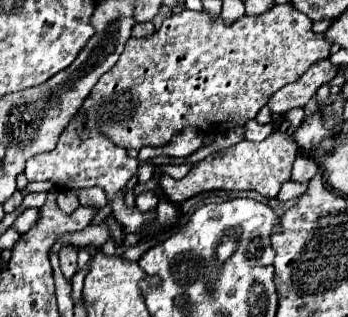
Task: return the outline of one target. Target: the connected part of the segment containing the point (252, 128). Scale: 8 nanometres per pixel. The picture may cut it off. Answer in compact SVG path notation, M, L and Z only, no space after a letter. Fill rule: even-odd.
M255 119L249 121L244 128L244 138L255 142L263 141L275 130L273 122L261 125Z

